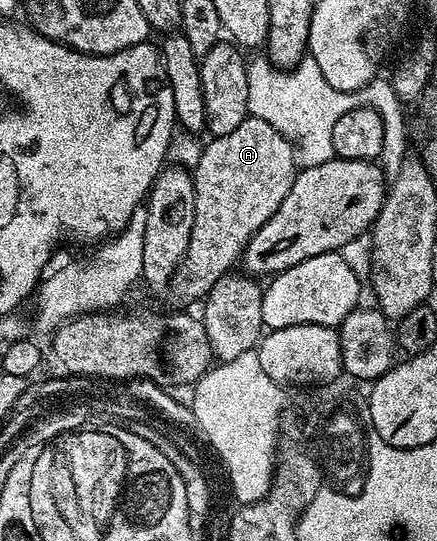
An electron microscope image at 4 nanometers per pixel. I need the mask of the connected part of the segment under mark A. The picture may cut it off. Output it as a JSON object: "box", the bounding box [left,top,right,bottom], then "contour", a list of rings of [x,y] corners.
{"box":[169,115,296,301],"contour":[[[249,115],[237,131],[211,137],[202,146],[200,161],[193,168],[193,235],[183,262],[169,282],[169,289],[183,301],[205,298],[213,285],[242,258],[253,234],[270,219],[277,207],[281,207],[281,199],[289,195],[296,172],[295,146],[281,135],[281,131],[265,123],[265,119]]]}

